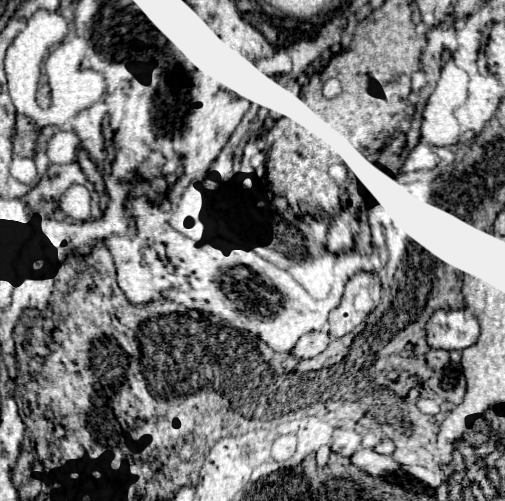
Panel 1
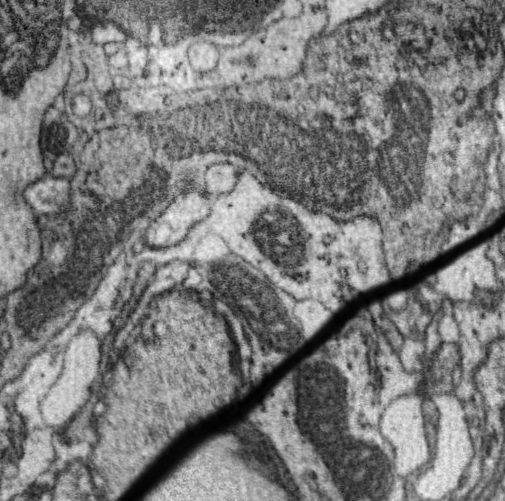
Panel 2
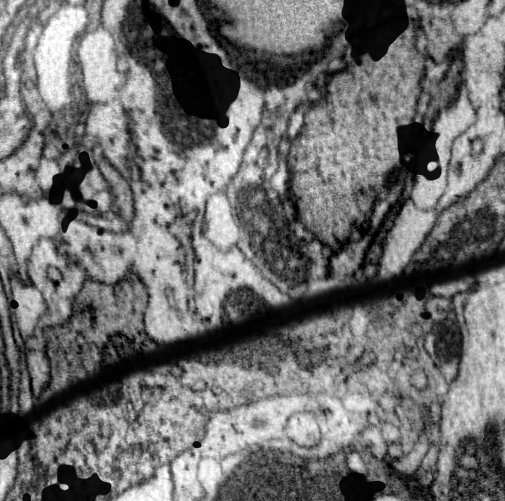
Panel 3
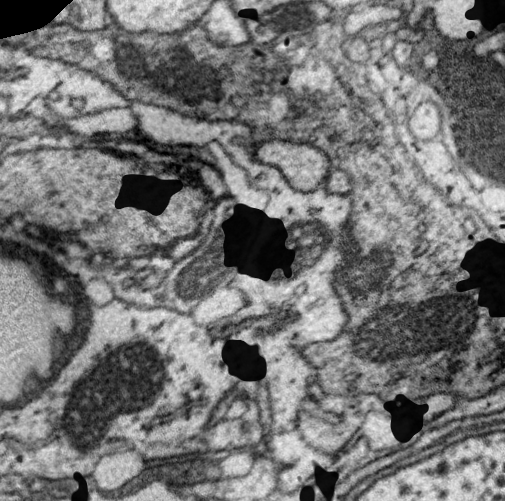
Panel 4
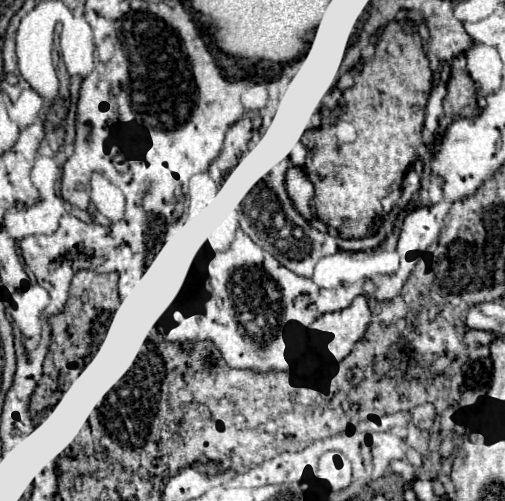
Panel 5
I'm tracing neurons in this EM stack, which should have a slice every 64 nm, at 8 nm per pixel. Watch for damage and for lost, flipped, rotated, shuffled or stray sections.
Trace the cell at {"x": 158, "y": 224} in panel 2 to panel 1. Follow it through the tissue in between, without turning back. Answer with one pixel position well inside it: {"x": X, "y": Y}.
{"x": 361, "y": 299}

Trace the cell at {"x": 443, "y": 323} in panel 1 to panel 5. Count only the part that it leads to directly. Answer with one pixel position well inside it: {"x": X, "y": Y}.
{"x": 493, "y": 317}

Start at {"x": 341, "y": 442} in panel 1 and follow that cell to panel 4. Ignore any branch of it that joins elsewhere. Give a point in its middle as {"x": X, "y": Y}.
{"x": 401, "y": 51}

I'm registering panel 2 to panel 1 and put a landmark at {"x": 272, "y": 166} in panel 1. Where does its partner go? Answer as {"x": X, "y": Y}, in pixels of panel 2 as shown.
{"x": 232, "y": 352}

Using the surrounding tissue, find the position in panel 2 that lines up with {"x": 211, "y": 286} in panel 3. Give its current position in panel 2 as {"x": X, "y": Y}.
{"x": 320, "y": 269}

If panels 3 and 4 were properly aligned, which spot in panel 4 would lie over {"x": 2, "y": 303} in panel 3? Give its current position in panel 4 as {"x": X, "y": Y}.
{"x": 387, "y": 461}

